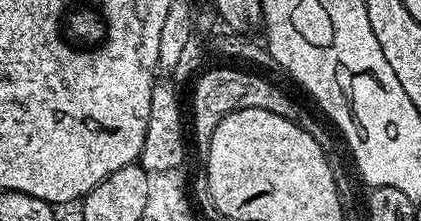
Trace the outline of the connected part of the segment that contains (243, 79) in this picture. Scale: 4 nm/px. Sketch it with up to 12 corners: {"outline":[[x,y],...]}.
{"outline":[[238,68],[201,71],[192,92],[200,150],[222,117],[266,110],[296,120],[295,102]]}

